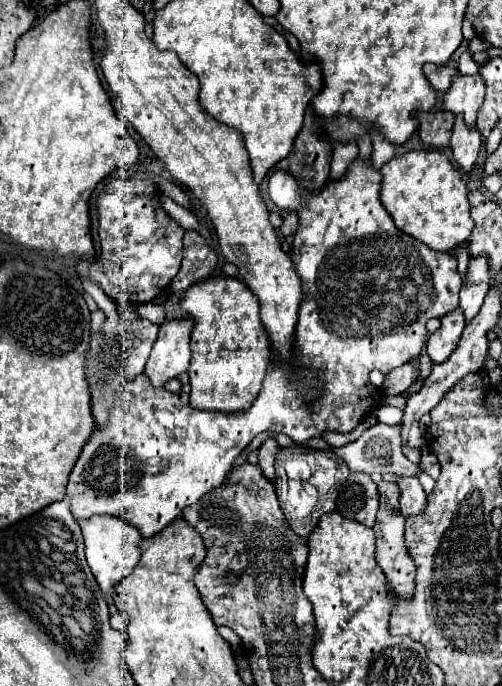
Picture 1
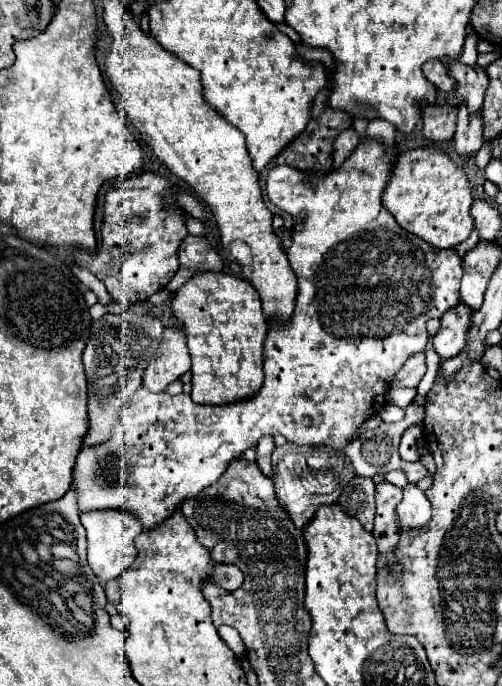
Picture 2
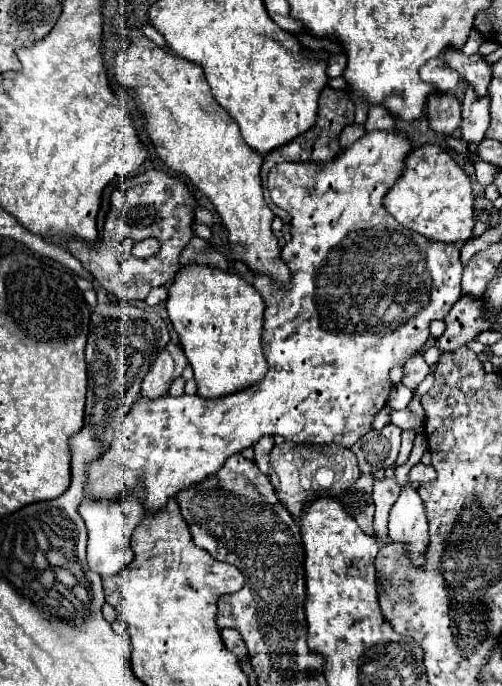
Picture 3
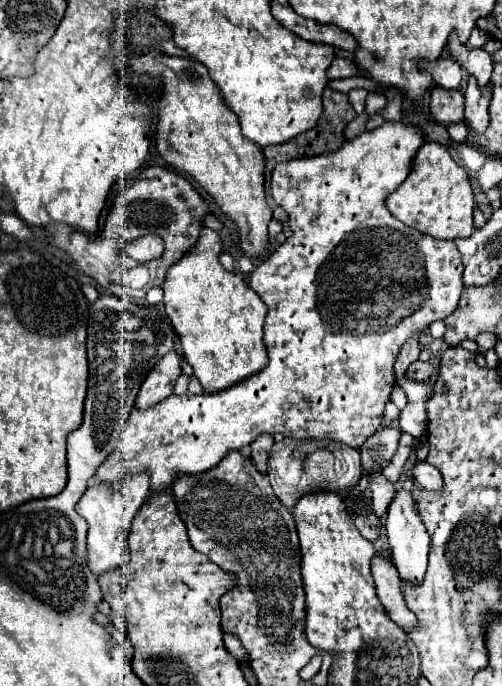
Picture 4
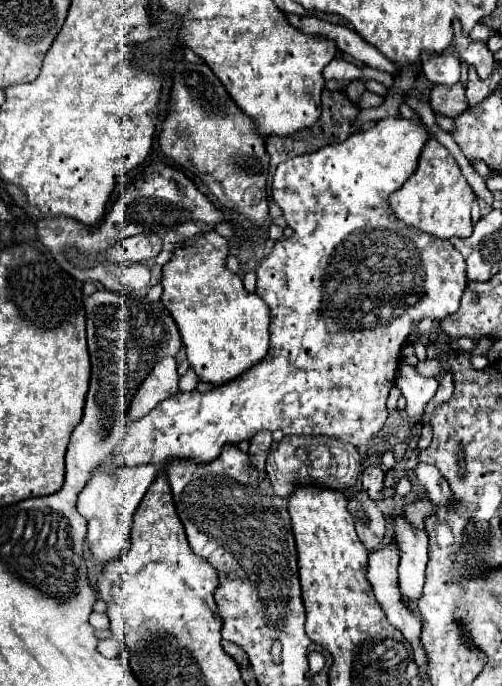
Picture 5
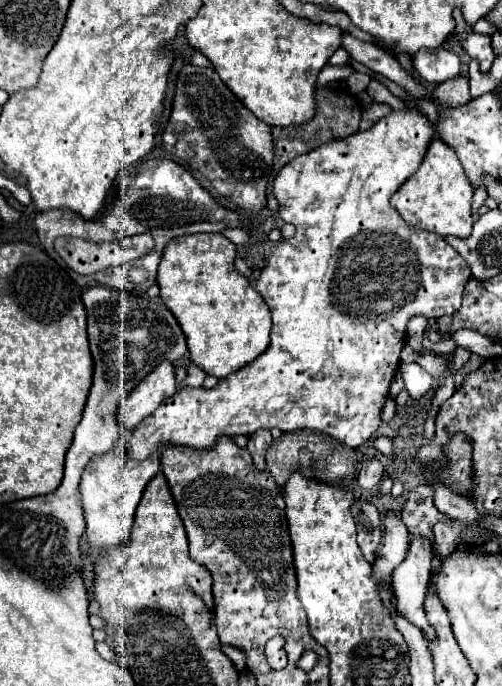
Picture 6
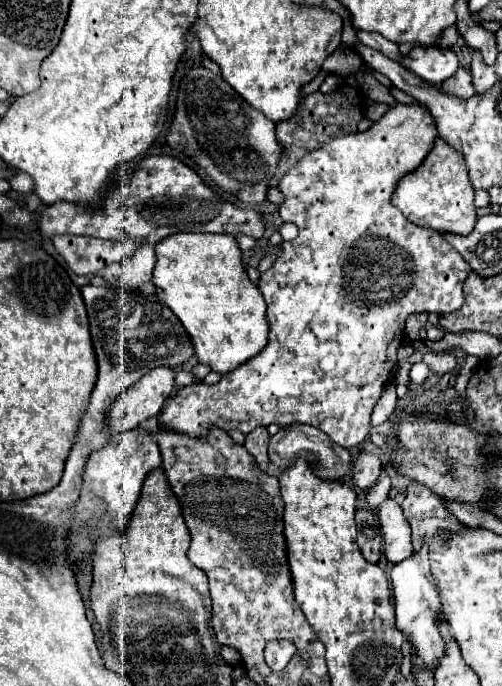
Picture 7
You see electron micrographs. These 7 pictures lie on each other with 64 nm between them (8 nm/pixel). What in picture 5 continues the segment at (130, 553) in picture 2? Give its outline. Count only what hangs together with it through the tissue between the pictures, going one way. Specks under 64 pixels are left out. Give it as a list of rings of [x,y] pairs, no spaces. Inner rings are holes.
[[[100,464],[96,472],[92,472],[92,480],[82,488],[78,496],[78,512],[88,522],[88,546],[96,562],[106,564],[114,558],[120,558],[124,550],[130,546],[130,528],[134,512],[144,498],[148,486],[156,478],[156,468],[152,464],[140,464],[136,468],[116,468],[116,472],[108,472],[112,464]]]

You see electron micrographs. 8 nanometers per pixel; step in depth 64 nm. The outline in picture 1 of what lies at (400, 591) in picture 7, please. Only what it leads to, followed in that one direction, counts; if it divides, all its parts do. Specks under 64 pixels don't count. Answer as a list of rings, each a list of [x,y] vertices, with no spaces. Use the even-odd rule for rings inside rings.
[[[402,478],[398,482],[398,486],[402,490],[402,498],[400,498],[400,512],[402,512],[402,516],[410,518],[410,516],[424,514],[426,492],[422,490],[418,478]]]

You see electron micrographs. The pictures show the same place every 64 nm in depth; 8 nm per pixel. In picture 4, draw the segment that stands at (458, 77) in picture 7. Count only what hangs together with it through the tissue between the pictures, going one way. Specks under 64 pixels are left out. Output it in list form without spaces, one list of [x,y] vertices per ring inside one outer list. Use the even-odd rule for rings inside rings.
[[[440,86],[432,88],[430,96],[430,114],[438,124],[462,122],[464,120],[464,96],[456,90],[446,90]]]

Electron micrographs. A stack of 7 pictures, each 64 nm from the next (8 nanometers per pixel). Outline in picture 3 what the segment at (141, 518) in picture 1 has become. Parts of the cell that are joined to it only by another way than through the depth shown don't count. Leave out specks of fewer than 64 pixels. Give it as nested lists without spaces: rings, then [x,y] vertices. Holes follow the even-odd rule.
[[[400,130],[396,132],[366,132],[360,140],[356,140],[354,144],[350,144],[340,156],[336,156],[330,162],[324,164],[316,164],[316,162],[280,162],[278,166],[274,166],[268,174],[268,192],[270,198],[276,206],[284,208],[290,218],[292,218],[292,240],[284,244],[284,248],[280,250],[280,258],[282,262],[290,268],[290,282],[288,284],[278,284],[274,280],[270,280],[270,276],[266,274],[256,274],[252,280],[252,286],[260,292],[260,296],[266,302],[266,312],[264,312],[264,334],[262,334],[262,344],[265,358],[268,363],[268,372],[260,384],[254,384],[252,388],[244,388],[244,392],[234,392],[232,396],[224,396],[224,398],[216,398],[216,400],[208,400],[202,396],[188,396],[183,394],[174,398],[174,396],[162,396],[154,400],[148,398],[138,398],[128,416],[122,420],[120,428],[116,430],[116,438],[114,444],[110,446],[110,450],[96,462],[90,464],[88,468],[88,484],[86,484],[86,496],[92,498],[106,498],[106,500],[116,500],[120,496],[124,496],[130,490],[136,490],[144,496],[144,504],[146,510],[160,510],[168,498],[174,498],[180,490],[194,486],[196,482],[202,482],[204,478],[216,474],[222,464],[226,462],[228,456],[242,452],[244,448],[256,444],[262,436],[276,436],[280,434],[282,438],[290,440],[290,442],[298,442],[298,444],[328,444],[328,442],[336,442],[342,444],[344,448],[350,448],[352,444],[356,444],[356,440],[360,440],[364,434],[368,434],[372,430],[372,422],[374,416],[386,406],[388,402],[388,394],[390,394],[390,370],[398,364],[404,364],[412,354],[420,352],[420,348],[424,346],[424,342],[428,340],[430,332],[428,326],[432,320],[442,320],[450,308],[458,302],[458,298],[462,296],[460,292],[460,278],[462,278],[462,264],[460,264],[460,250],[456,244],[444,244],[444,242],[434,242],[434,240],[426,240],[422,234],[412,232],[408,228],[404,228],[402,224],[398,224],[392,214],[382,206],[384,196],[388,194],[388,190],[394,186],[394,182],[400,178],[402,170],[404,170],[404,160],[408,156],[408,152],[412,150],[412,142],[408,140],[408,136]]]

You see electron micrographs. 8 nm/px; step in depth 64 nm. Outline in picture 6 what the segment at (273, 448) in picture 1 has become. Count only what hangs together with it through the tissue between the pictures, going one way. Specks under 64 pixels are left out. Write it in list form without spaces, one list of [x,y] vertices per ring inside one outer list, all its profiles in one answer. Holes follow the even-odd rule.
[[[256,430],[250,438],[248,438],[248,452],[252,454],[252,458],[254,458],[254,464],[256,464],[256,468],[258,470],[266,470],[266,450],[268,450],[268,446],[270,446],[270,442],[272,442],[272,436],[270,436],[270,430]]]

